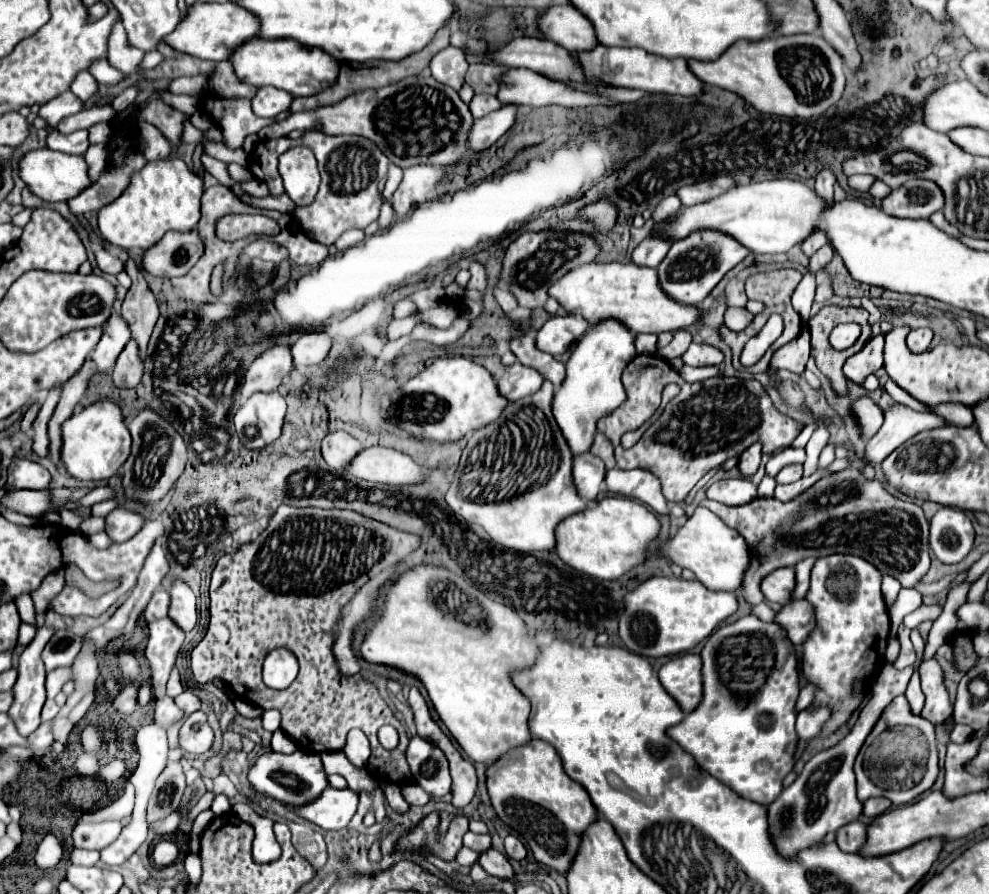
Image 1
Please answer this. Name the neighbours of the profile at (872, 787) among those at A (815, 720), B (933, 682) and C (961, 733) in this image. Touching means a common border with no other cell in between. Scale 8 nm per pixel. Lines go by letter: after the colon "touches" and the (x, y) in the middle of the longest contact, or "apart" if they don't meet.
A: apart
B: touches (927, 719)
C: apart

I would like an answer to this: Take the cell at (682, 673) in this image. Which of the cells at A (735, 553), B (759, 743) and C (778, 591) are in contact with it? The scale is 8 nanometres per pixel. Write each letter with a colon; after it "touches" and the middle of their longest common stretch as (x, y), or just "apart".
A: apart
B: touches (702, 683)
C: apart

